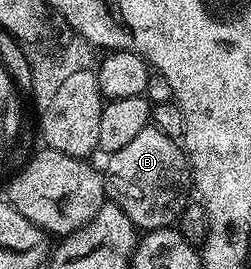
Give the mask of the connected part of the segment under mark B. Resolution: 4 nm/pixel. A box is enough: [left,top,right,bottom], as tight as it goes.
[105,125,193,233]

